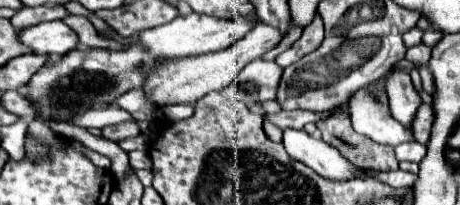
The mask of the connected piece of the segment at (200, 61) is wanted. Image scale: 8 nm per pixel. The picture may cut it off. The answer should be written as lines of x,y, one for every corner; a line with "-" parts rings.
260,22
244,38
240,38
236,44
232,44
226,50
194,56
188,60
162,60
158,62
152,70
152,76
148,76
148,84
144,86
144,92
150,98
150,102
156,106
192,104
212,90
226,88
248,62
252,62
254,58
262,58
278,42
280,42
280,32
276,32
276,28

